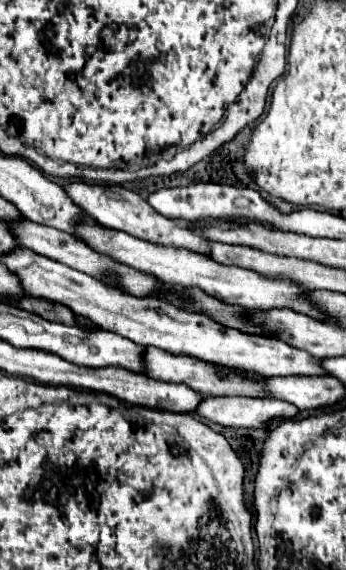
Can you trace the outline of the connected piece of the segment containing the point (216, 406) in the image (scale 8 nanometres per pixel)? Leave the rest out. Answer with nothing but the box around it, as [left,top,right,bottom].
[195,397,297,427]

